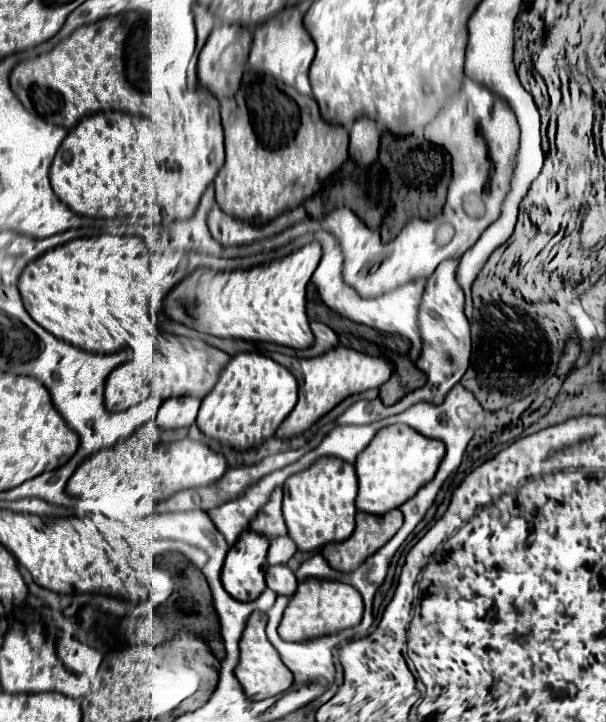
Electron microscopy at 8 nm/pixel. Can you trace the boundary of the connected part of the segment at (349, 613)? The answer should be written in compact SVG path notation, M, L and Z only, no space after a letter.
M307 579L297 587L295 595L291 597L279 625L279 635L285 641L307 641L355 627L357 623L361 623L361 617L363 599L351 585L323 579Z

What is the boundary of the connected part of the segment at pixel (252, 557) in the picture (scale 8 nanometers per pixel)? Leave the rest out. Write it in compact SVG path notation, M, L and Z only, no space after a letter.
M245 531L229 549L221 581L233 599L253 601L265 591L267 549L269 539L253 531Z

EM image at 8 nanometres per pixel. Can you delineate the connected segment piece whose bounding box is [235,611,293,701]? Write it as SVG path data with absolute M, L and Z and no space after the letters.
M255 611L251 613L249 621L247 621L247 627L243 631L243 637L241 637L241 643L239 643L239 649L241 649L241 659L239 659L239 665L235 667L235 677L237 681L241 683L245 695L253 701L259 701L259 699L267 699L267 697L273 697L273 695L279 695L283 691L287 691L293 683L293 673L283 665L279 653L275 651L275 647L269 643L267 635L265 635L265 625L267 625L267 615L261 613L261 611Z

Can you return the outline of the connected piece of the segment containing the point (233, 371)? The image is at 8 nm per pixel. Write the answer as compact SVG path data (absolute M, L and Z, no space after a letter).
M237 353L231 357L213 391L201 401L197 427L203 435L245 451L271 439L295 403L297 381L283 365L259 353Z

